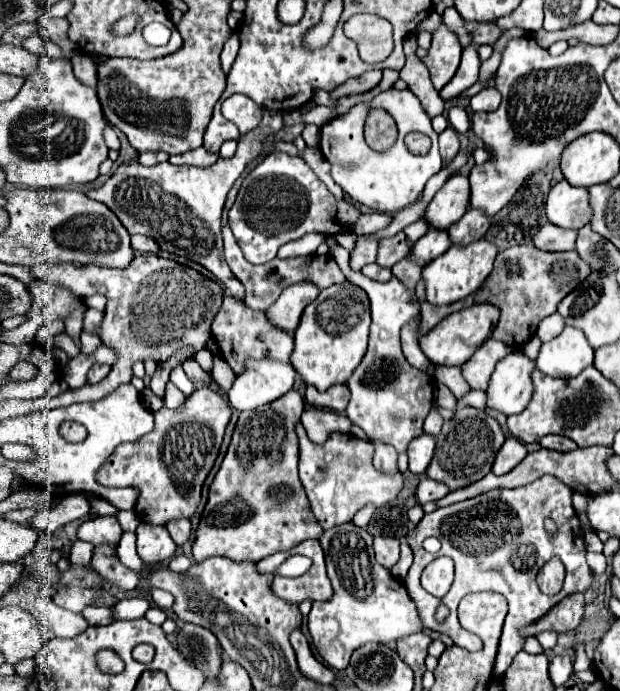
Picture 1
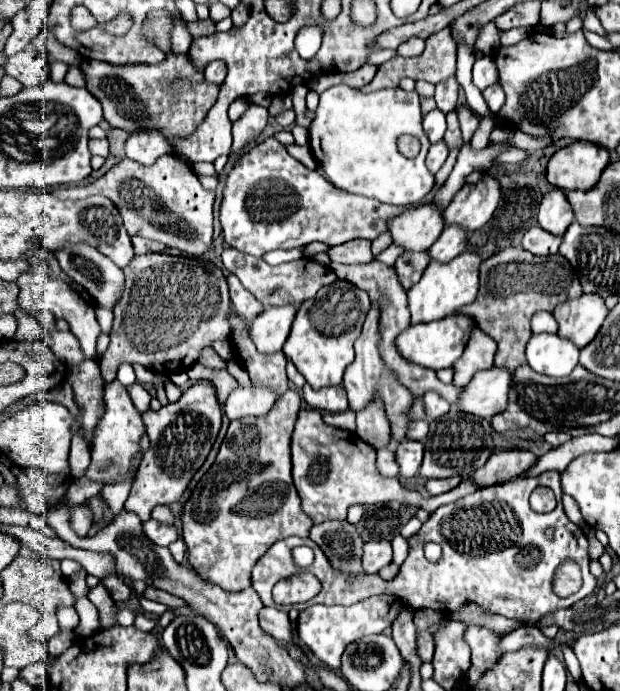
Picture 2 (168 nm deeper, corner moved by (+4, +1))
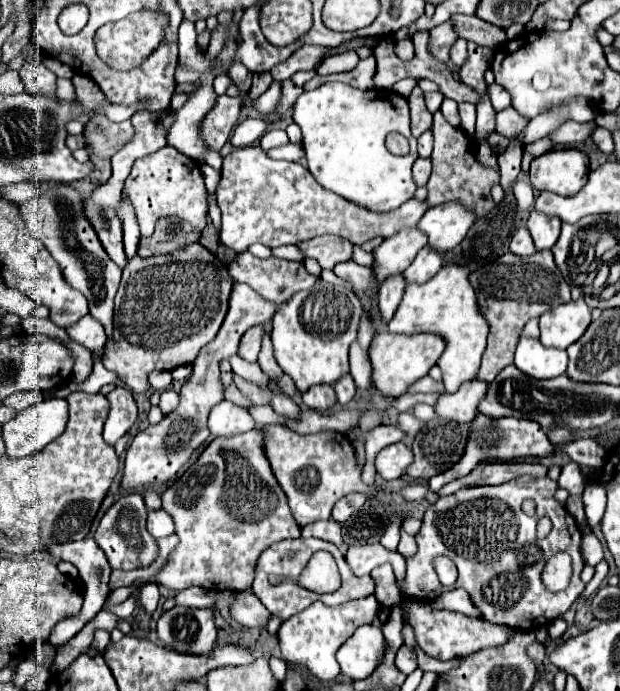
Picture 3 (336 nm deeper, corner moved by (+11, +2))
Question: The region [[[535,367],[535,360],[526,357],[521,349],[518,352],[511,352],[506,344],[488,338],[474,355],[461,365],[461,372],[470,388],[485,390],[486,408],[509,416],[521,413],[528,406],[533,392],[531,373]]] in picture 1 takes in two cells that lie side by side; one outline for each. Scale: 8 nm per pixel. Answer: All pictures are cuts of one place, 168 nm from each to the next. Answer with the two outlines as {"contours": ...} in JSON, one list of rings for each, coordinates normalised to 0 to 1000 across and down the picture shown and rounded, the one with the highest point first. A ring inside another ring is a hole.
{"contours":[[[[787,489],[765,514],[744,528],[745,544],[752,548],[755,559],[765,564],[784,564],[800,527],[821,511],[824,505],[816,498]]],[[[840,505],[813,517],[800,527],[782,564],[784,590],[815,602],[845,595],[858,576],[856,540],[863,531],[863,521],[848,517]]]]}

